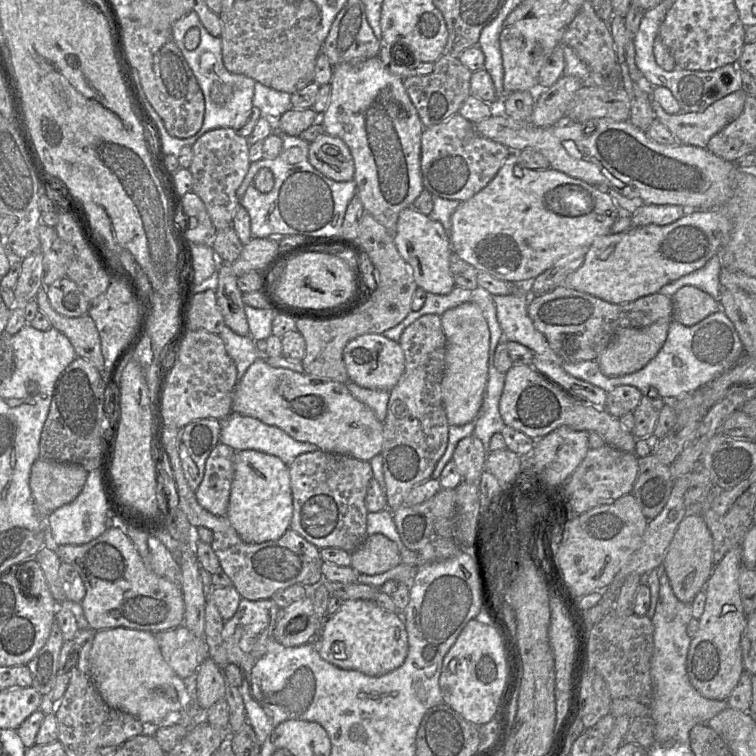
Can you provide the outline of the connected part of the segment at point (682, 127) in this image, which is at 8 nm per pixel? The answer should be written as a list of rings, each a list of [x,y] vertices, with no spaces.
[[[642,76],[638,80],[638,85],[642,91],[644,91],[648,96],[650,96],[651,106],[656,119],[667,127],[667,129],[676,137],[678,142],[701,148],[706,147],[709,140],[715,134],[717,134],[726,125],[739,117],[739,115],[743,111],[745,99],[747,97],[746,92],[743,89],[740,89],[717,100],[716,102],[708,106],[703,112],[680,112],[678,114],[668,114],[657,102],[652,100],[651,95],[653,91],[653,86],[645,78],[645,76]]]

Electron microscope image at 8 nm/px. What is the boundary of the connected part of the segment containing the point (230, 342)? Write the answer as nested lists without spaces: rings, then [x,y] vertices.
[[[225,326],[219,336],[222,338],[228,355],[237,368],[237,382],[242,379],[247,369],[260,356],[255,340],[250,336],[241,336]]]

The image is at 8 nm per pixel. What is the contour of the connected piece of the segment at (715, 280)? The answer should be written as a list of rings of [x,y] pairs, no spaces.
[[[716,254],[703,267],[664,285],[658,292],[673,298],[681,287],[691,285],[700,288],[719,301],[721,268],[721,261]]]

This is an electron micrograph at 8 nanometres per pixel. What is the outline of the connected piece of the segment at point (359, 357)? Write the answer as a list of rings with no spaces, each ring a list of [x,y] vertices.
[[[363,334],[348,342],[343,350],[343,361],[350,382],[371,390],[391,391],[405,370],[405,357],[399,342],[383,334]]]

